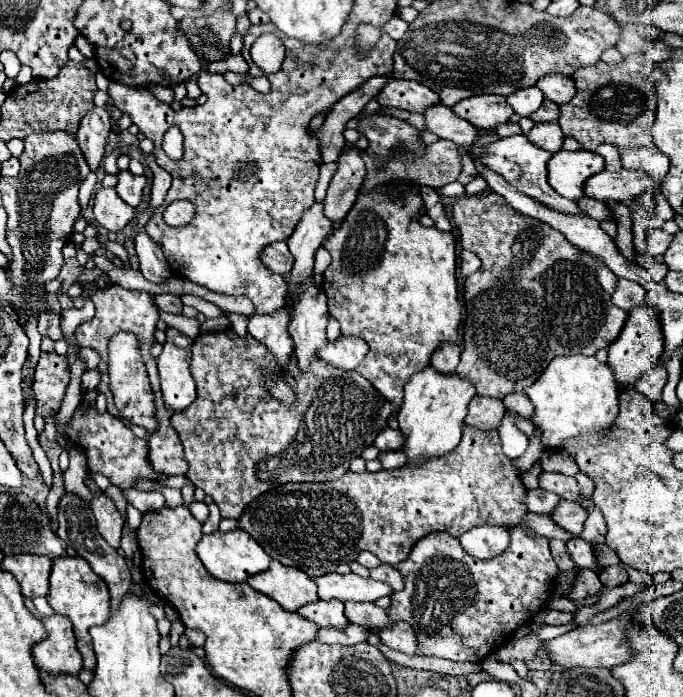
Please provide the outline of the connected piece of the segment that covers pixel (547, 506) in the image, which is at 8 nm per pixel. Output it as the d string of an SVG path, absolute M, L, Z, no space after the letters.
M533 489L533 491L527 491L527 509L531 513L543 513L543 515L549 515L559 503L559 497L551 491L543 491L543 489Z

